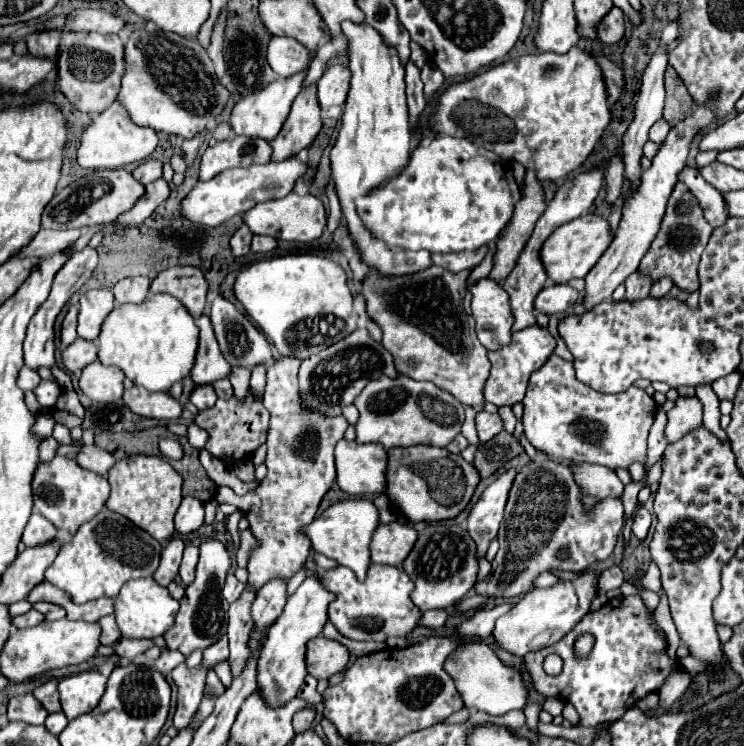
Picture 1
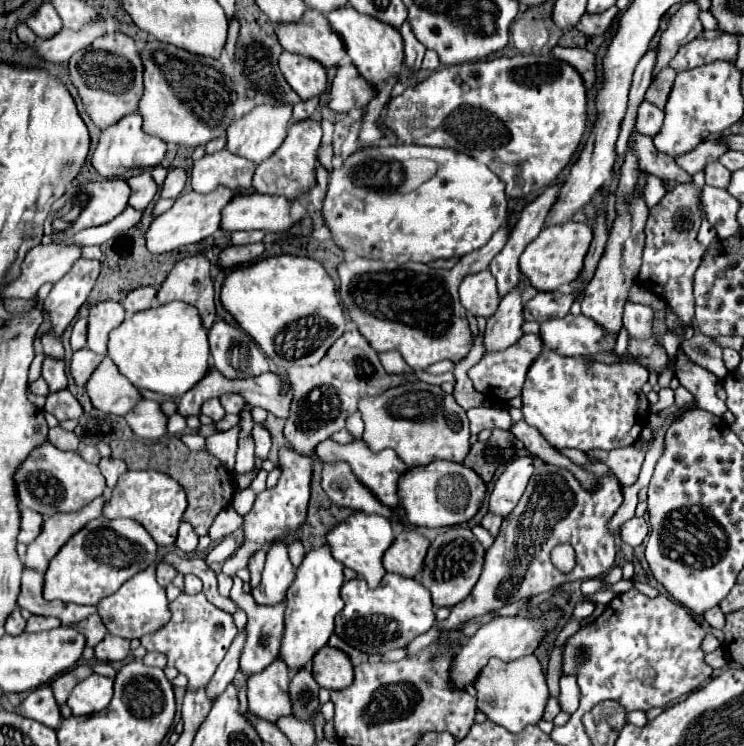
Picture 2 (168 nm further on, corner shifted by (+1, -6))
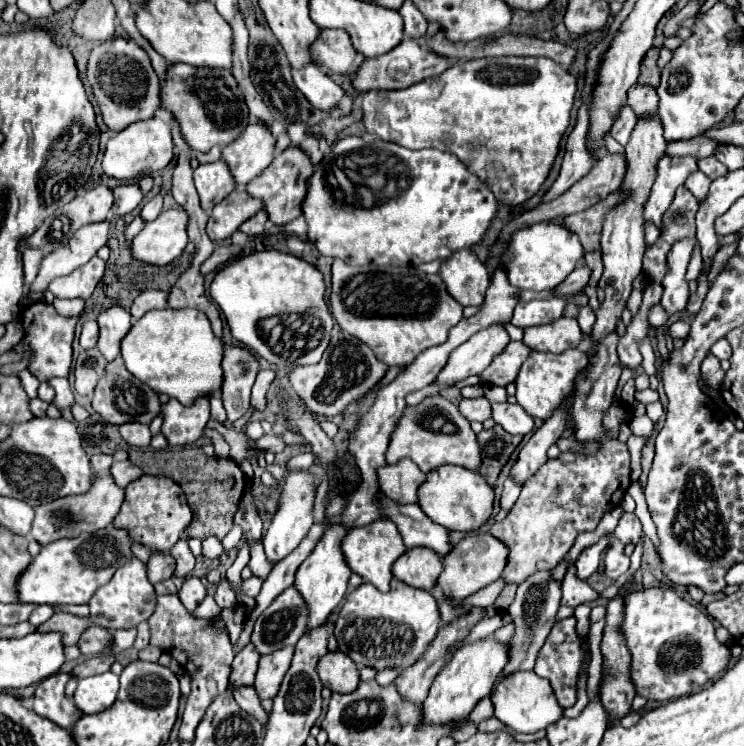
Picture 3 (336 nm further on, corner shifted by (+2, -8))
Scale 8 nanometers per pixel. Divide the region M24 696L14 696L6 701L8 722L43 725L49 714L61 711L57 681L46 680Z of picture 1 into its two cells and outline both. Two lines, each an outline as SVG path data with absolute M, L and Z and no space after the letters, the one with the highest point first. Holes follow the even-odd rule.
M46 680L36 684L38 688L30 690L37 699L39 704L46 709L49 714L61 711L61 704L59 704L59 693L57 689L57 681Z
M27 691L24 696L14 696L7 706L8 722L23 722L31 725L43 725L49 712L39 704L38 699Z

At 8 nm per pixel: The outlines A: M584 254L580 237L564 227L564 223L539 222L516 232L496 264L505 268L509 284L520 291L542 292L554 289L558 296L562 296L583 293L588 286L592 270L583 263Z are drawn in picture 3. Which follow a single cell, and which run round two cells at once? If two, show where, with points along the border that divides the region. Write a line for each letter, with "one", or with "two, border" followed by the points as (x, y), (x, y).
A: two, border (582, 262), (568, 275), (555, 289)

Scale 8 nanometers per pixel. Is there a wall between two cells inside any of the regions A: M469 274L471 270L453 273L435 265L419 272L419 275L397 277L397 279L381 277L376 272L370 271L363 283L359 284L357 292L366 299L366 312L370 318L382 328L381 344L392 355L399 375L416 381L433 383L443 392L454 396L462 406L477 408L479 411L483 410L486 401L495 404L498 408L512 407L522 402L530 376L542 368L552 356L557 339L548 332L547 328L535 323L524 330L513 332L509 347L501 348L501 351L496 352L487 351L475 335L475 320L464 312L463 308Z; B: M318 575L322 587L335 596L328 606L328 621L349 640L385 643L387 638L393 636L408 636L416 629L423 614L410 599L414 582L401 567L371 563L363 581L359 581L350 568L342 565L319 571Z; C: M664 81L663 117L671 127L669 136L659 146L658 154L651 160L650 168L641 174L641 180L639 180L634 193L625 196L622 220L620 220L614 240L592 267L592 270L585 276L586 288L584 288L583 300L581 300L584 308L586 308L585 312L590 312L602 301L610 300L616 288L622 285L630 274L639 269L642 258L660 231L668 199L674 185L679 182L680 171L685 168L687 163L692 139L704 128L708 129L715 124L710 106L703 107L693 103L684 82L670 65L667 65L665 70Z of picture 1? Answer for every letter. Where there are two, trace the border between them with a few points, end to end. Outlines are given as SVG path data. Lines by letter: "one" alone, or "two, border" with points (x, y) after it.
A: two, border (488, 351), (490, 368), (483, 387), (486, 400)
B: one
C: two, border (693, 103), (692, 112), (682, 121), (671, 127)

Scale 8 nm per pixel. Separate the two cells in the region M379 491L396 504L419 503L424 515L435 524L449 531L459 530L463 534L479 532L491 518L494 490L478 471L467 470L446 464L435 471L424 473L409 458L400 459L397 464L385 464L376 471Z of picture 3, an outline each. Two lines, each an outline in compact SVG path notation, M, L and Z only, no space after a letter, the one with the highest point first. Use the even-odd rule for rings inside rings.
M409 458L397 464L385 464L376 471L379 491L396 504L417 503L417 491L425 482L425 473Z
M446 464L435 471L425 473L425 482L417 491L417 503L424 515L435 524L449 531L459 530L463 534L479 532L491 518L494 502L494 490L478 471L467 470L456 465Z

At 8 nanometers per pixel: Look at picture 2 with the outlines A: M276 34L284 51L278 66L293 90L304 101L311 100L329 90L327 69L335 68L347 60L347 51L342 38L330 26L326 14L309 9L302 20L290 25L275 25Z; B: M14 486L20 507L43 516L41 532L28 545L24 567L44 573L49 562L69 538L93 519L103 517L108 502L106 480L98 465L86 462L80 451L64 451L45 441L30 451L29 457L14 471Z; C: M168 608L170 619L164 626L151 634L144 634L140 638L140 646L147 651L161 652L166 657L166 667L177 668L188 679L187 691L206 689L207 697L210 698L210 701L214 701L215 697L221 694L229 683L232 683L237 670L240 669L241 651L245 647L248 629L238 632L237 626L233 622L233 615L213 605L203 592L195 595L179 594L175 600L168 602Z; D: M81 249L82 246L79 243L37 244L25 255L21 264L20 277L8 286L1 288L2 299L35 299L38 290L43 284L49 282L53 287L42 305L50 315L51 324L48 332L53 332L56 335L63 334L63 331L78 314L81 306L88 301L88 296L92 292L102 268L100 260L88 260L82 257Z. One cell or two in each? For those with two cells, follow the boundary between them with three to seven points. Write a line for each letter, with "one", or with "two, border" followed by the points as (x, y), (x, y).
A: two, border (284, 51), (312, 57), (326, 69)
B: two, border (106, 494), (98, 495), (76, 510), (58, 511), (44, 519)
C: two, border (238, 632), (230, 641), (229, 647), (216, 666), (207, 689)
D: two, border (81, 256), (68, 271), (53, 285)

